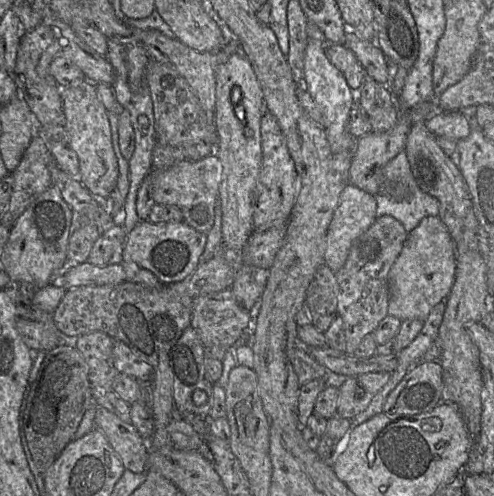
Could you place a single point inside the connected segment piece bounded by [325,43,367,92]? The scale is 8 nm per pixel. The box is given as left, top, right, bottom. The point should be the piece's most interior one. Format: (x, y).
(342, 58)

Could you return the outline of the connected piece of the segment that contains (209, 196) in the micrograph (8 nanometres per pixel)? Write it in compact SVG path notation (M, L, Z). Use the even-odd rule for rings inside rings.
M216 155L206 156L198 161L182 161L167 169L152 171L154 201L161 205L178 206L183 213L183 222L207 234L214 223L221 176L222 165Z

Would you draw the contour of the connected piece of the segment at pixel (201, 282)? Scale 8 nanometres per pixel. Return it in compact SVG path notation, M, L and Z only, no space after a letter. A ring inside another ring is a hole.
M220 249L212 259L200 263L184 280L162 283L160 287L146 287L125 279L116 285L89 285L67 289L53 312L53 321L66 339L73 342L83 334L103 332L123 342L137 357L152 367L153 375L149 383L154 430L148 443L151 451L172 446L167 425L176 414L169 351L182 332L190 326L193 301L199 296L230 288L234 275L234 269Z

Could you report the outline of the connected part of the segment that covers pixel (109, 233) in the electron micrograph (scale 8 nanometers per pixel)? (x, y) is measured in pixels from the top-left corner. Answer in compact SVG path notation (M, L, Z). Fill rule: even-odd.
M115 224L103 232L91 248L88 261L96 266L106 266L119 258L127 234L122 224Z

